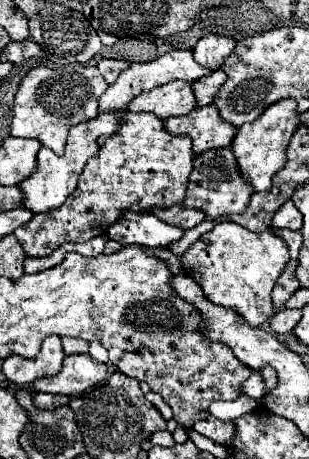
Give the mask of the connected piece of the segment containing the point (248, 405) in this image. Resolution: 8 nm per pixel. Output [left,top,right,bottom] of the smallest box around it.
[210,395,258,421]

